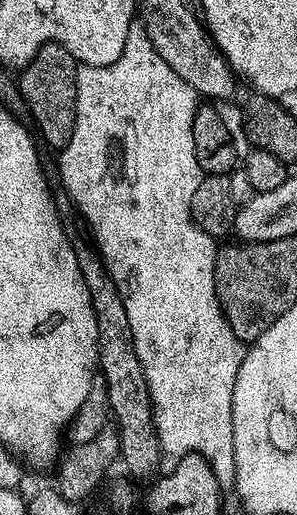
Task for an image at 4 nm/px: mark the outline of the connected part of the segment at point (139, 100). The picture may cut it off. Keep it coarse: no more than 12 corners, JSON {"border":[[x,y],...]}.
{"border":[[133,29],[59,173],[166,460],[232,488],[247,347],[192,220],[199,96]]}

